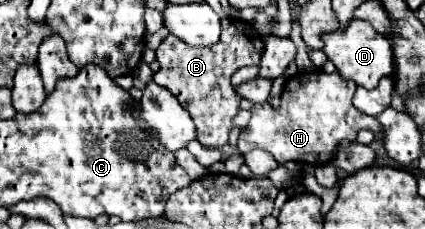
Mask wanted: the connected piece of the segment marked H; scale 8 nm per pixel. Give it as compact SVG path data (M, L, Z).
M316 71L316 73L310 73L310 75L308 73L298 73L290 81L290 85L286 85L278 109L274 109L272 105L266 105L266 103L252 107L250 123L238 137L238 145L236 145L238 153L246 155L246 153L250 153L254 149L262 149L262 151L268 151L280 165L286 163L286 161L296 161L296 163L306 163L306 165L324 165L324 163L332 161L332 157L336 155L338 143L342 139L354 141L358 131L362 131L362 129L368 129L374 135L380 135L378 119L360 113L352 105L354 91L356 91L356 83L350 81L350 79L342 79L338 71L334 71L334 73Z

